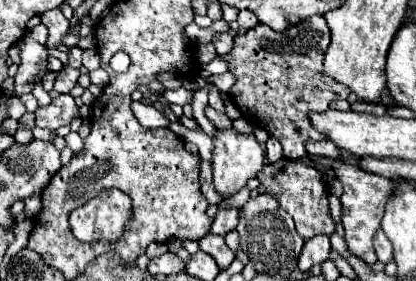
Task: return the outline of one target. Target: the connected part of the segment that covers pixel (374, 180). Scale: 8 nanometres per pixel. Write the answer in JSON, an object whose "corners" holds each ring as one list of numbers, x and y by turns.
{"corners":[[338,161,338,163,344,165,344,169,340,169,340,175,338,175,338,171,334,171,334,173,340,179,340,183,344,185,340,205,342,205,342,225,344,225,344,231,346,231,344,239,346,239,348,251,352,255,360,257,366,265,374,265,378,259,376,259,376,253,374,253,374,247,372,247,372,239,374,239,374,233,380,229,380,221,382,221,382,215,384,215,386,201,394,191,394,181,390,181,386,177,380,177,380,175,360,171,356,165,350,165,350,163,344,163,344,161]]}

